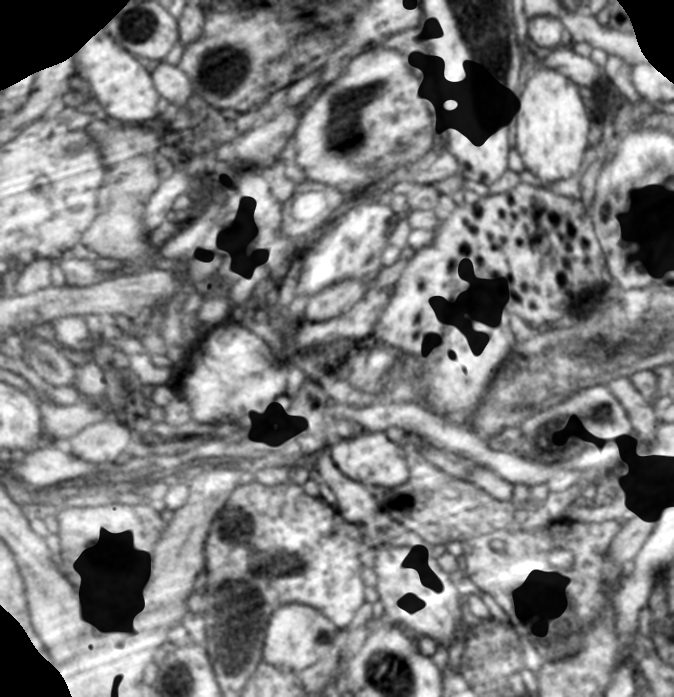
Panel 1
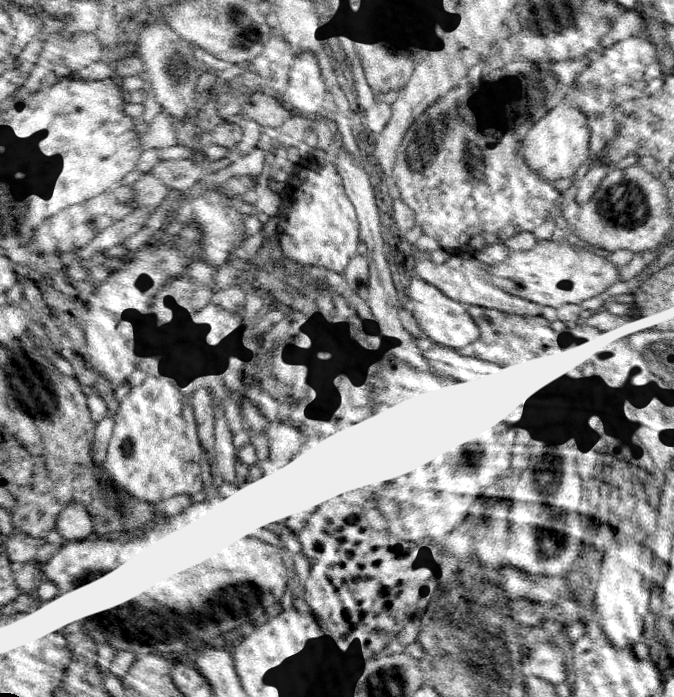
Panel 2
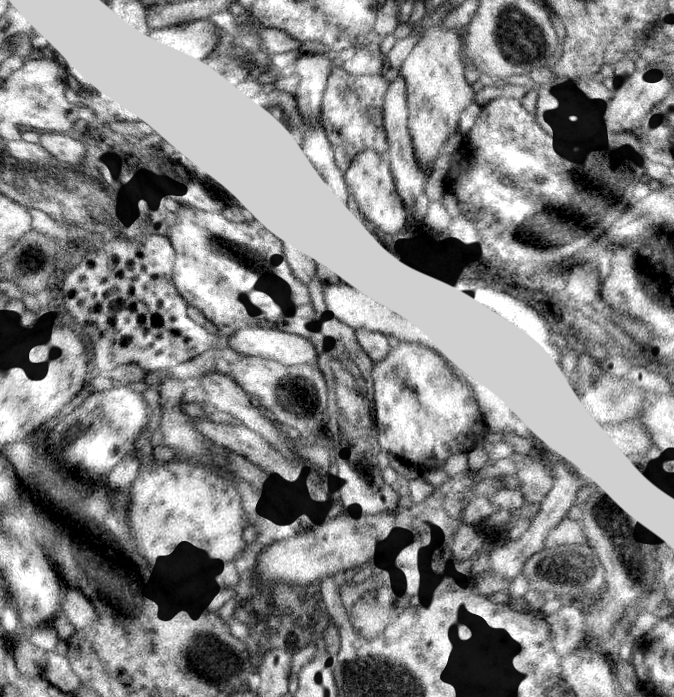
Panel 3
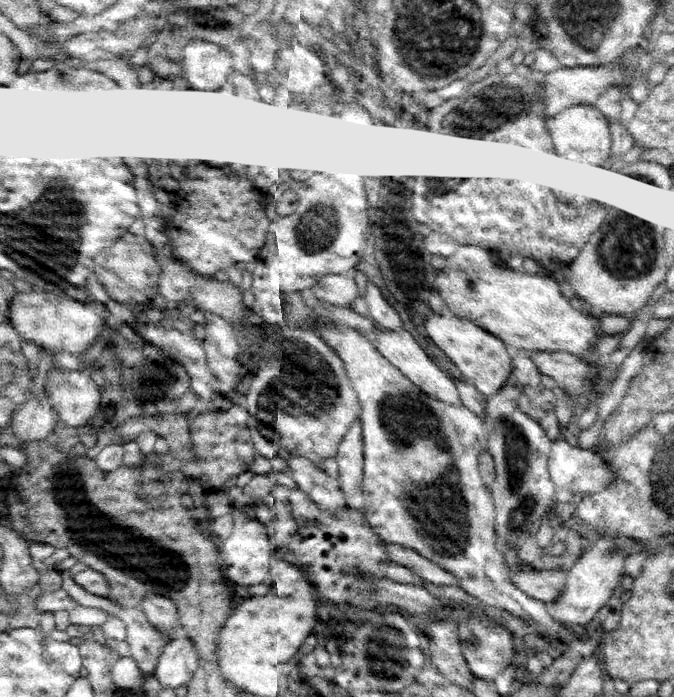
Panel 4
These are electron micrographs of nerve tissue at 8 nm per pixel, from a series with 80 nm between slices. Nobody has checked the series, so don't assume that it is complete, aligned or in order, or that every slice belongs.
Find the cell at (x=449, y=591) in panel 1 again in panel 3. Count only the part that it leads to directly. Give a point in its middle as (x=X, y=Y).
(x=435, y=87)

